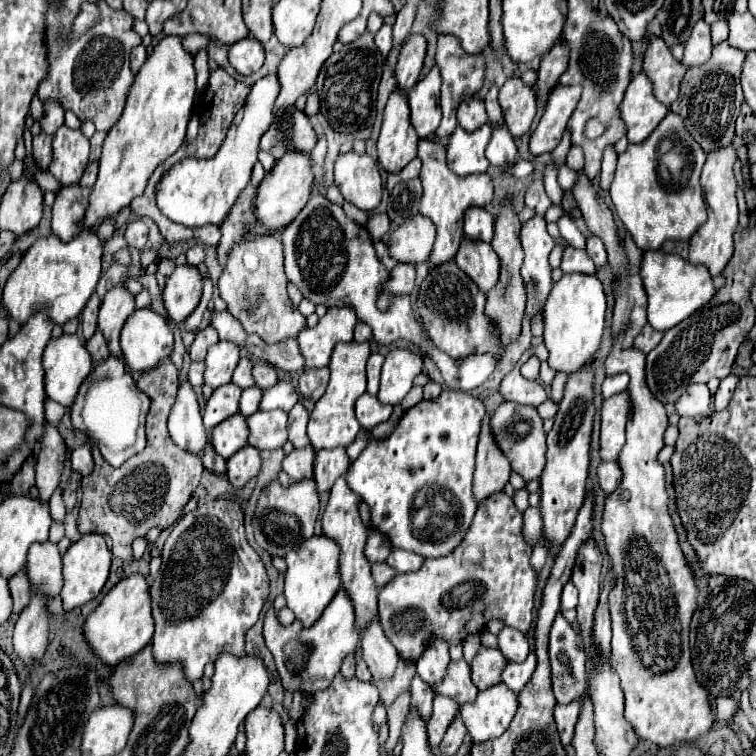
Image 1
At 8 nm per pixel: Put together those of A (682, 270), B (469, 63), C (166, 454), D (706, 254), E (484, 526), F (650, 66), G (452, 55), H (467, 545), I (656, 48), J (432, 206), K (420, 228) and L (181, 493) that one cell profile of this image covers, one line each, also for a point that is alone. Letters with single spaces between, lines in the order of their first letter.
A
B G
C L
D
E H
F I
J
K

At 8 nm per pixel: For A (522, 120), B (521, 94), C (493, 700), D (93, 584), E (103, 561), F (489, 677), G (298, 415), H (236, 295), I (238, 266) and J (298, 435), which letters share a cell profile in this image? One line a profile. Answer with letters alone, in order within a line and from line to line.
A B
C
D E
F
G J
H I

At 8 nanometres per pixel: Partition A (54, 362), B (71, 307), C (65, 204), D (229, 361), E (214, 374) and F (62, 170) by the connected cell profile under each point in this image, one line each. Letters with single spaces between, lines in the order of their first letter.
A
B
C
D E
F

